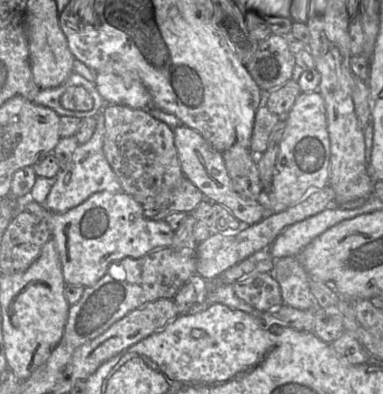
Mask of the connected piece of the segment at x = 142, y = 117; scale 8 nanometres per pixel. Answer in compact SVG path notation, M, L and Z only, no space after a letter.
M106 104L100 112L104 117L105 134L103 151L117 175L122 192L140 204L149 198L173 189L185 177L174 143L173 129L154 118L146 109L132 109Z

